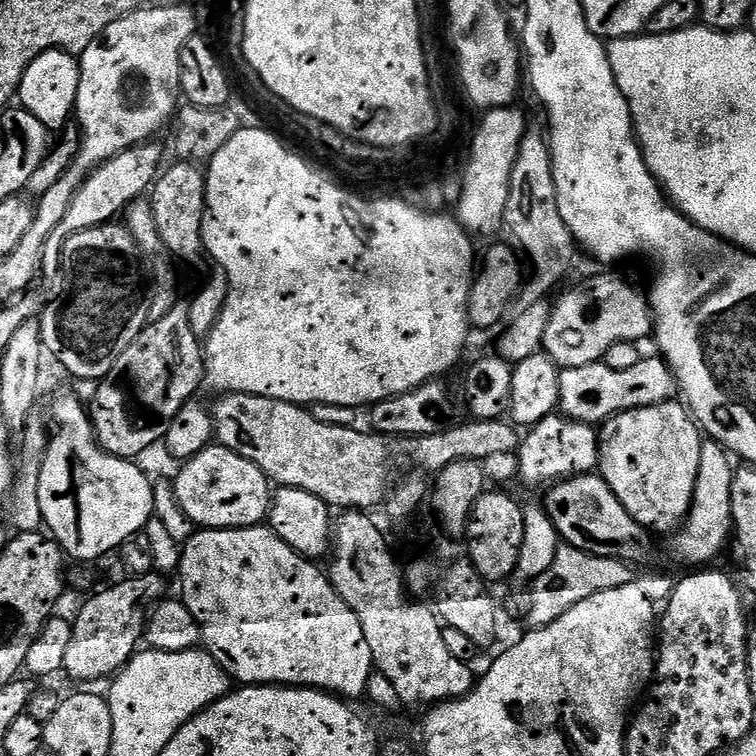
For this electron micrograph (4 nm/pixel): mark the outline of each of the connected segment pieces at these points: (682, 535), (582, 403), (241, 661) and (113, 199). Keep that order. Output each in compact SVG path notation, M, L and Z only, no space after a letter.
M708 438L702 446L702 462L698 466L698 482L692 508L688 511L688 519L684 527L680 529L675 537L676 548L680 556L692 566L704 566L707 560L712 560L724 547L728 540L733 539L734 529L732 527L732 477L734 475L734 464L729 453L717 444L715 440Z
M659 355L640 359L638 366L630 366L630 370L610 370L610 366L601 362L561 371L559 411L577 424L600 426L620 412L664 404L677 392L676 375Z
M268 526L255 528L213 528L211 530L197 531L197 536L189 544L183 545L180 553L180 588L184 605L194 614L194 618L200 623L200 635L202 644L213 658L228 671L233 681L244 686L258 684L271 684L273 686L291 686L293 688L318 688L321 692L330 692L341 698L363 697L368 691L368 679L372 677L374 665L370 646L366 643L366 634L362 634L362 622L358 622L358 614L350 610L346 602L334 590L334 586L328 580L325 569L319 563L307 560L300 556L293 548L286 546L282 538Z
M145 142L135 148L128 148L122 154L110 158L105 164L95 168L85 178L83 186L76 191L65 218L62 218L62 222L54 228L54 233L50 234L47 240L43 254L43 275L53 276L61 271L60 254L61 252L63 254L66 243L74 233L113 221L118 212L123 213L128 205L137 203L143 197L140 196L143 192L145 195L151 189L161 168L160 148L156 142Z

